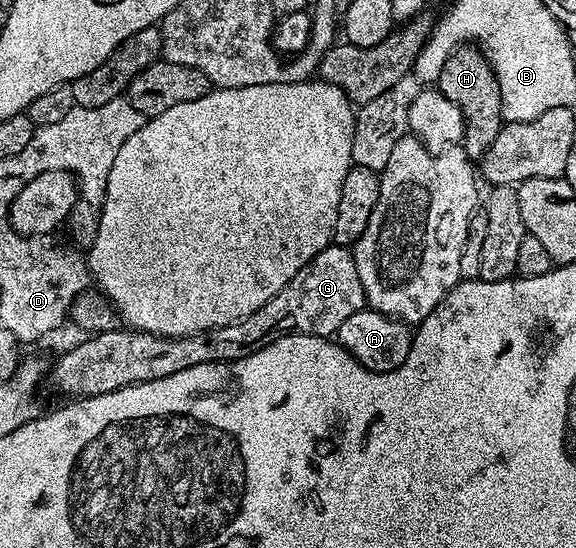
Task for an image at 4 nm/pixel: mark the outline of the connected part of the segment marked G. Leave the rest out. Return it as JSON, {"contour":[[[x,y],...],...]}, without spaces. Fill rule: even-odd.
{"contour":[[[330,245],[305,267],[298,269],[292,280],[281,291],[274,293],[274,297],[270,297],[262,309],[254,309],[250,317],[242,317],[230,325],[183,335],[177,339],[131,329],[93,334],[85,338],[85,343],[70,348],[50,367],[50,379],[52,375],[61,393],[68,395],[64,397],[114,393],[142,381],[170,377],[170,373],[179,373],[181,369],[190,369],[194,365],[232,363],[283,335],[335,336],[342,321],[365,310],[365,307],[362,277],[358,275],[358,265],[352,251],[347,247]]]}

